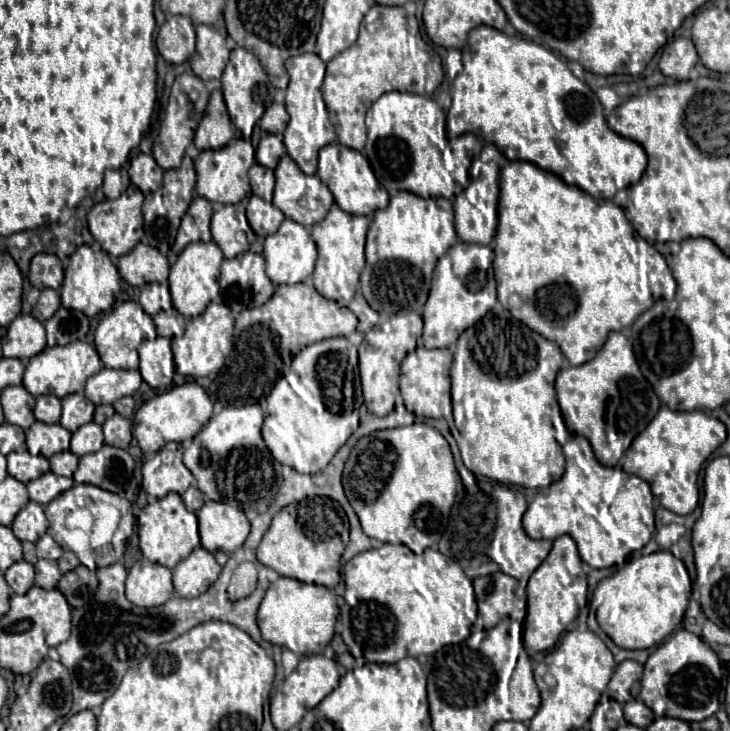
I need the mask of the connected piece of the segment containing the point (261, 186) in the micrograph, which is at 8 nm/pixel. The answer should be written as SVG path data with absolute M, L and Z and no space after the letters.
M253 164L249 168L249 178L251 178L251 188L255 196L265 198L265 202L269 202L273 198L273 188L275 188L275 174L273 170L261 166L261 164Z

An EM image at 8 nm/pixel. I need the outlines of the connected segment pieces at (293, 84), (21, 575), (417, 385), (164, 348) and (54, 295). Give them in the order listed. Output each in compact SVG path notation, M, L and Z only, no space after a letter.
M311 52L311 54L301 54L297 58L289 58L289 62L285 62L285 68L291 76L287 96L285 96L285 106L287 106L291 120L285 128L283 142L285 142L287 154L297 162L297 166L305 174L315 174L317 172L317 152L325 144L331 144L337 140L335 130L327 116L323 96L321 96L321 84L323 84L326 72L326 63L317 54Z
M21 560L15 562L7 572L5 572L5 580L7 584L13 588L15 594L25 594L31 586L33 586L33 578L35 578L35 570L29 562Z
M419 346L415 352L407 354L401 364L401 394L405 408L415 416L425 418L445 418L453 428L451 414L451 394L449 394L449 366L451 366L449 350L427 350Z
M157 334L155 340L141 342L139 346L139 372L151 388L169 388L173 382L175 364L171 350L172 339Z
M45 288L45 290L41 290L37 304L33 306L33 316L43 324L45 320L49 320L59 310L59 306L61 306L59 292L53 288Z

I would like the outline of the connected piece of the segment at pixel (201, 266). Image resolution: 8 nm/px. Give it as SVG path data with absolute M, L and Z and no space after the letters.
M193 242L189 244L171 266L169 274L169 290L173 298L173 306L185 316L195 318L205 312L207 304L219 294L219 268L223 262L223 252L215 242Z

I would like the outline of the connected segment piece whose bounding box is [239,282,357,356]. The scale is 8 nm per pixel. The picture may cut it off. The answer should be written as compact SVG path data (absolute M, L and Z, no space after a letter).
M299 282L299 284L281 284L277 286L269 302L261 307L243 310L239 315L239 328L247 328L251 324L261 324L279 334L281 348L295 356L307 344L333 336L349 336L357 328L357 316L349 308L343 310L335 300L327 300L325 296L321 296L311 284Z

